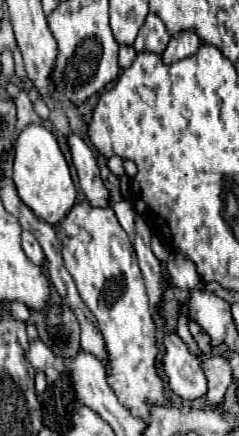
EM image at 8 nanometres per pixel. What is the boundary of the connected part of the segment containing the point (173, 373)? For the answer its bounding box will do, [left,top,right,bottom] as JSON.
[162,334,208,398]

